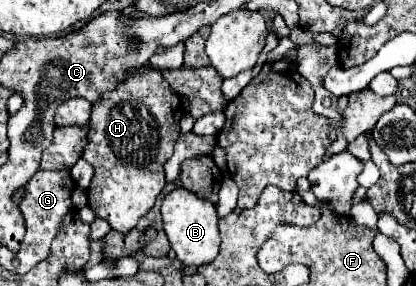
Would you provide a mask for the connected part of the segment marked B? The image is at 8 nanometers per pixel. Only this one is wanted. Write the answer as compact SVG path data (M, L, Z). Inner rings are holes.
M175 187L161 203L163 231L169 237L171 249L177 253L177 259L185 265L205 265L211 263L219 253L219 229L217 229L217 211L209 199L201 199L183 187Z

